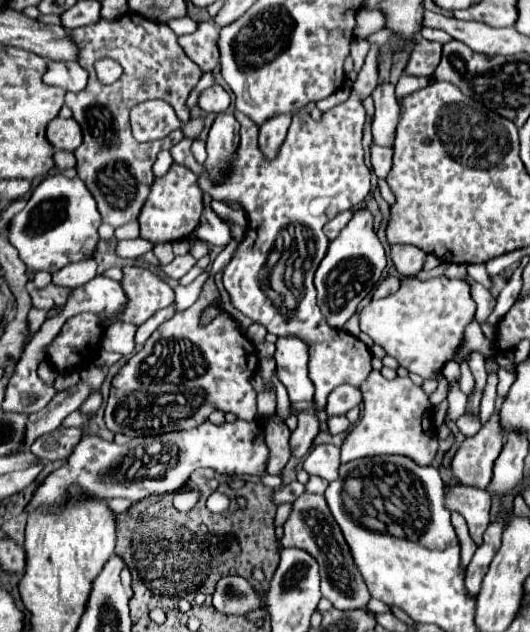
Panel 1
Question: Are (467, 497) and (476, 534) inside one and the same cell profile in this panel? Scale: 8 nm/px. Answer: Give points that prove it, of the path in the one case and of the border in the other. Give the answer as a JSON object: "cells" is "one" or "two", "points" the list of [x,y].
{"cells":"one","points":[[471,516]]}

